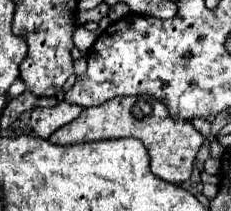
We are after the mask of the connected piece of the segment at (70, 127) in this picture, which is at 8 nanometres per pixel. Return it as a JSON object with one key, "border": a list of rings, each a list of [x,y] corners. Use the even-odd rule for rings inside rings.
{"border":[[[152,95],[114,97],[98,107],[88,107],[74,123],[66,123],[66,127],[60,127],[48,139],[58,145],[72,145],[72,143],[84,143],[84,141],[118,139],[118,137],[140,139],[148,149],[152,173],[174,185],[180,185],[186,179],[190,179],[196,153],[204,143],[204,135],[198,133],[190,121],[172,119],[166,105],[162,105]]]}

